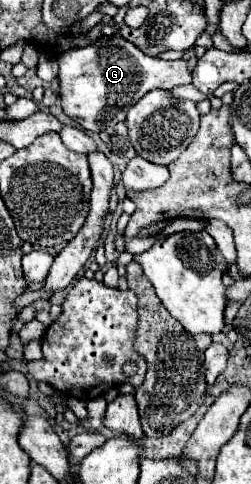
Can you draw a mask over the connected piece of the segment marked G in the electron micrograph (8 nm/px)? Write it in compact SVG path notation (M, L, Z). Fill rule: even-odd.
M120 35L98 37L90 47L62 53L60 65L60 103L64 113L82 125L86 131L100 133L110 125L122 123L128 109L152 89L174 89L178 85L192 83L192 71L188 67L188 55L178 61L162 61L148 57Z

